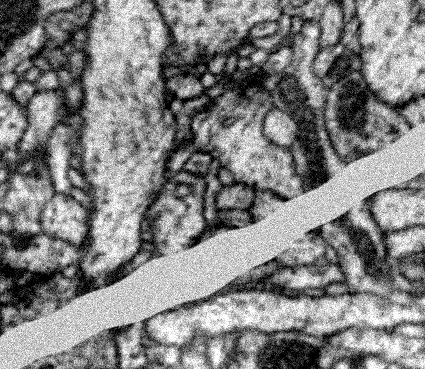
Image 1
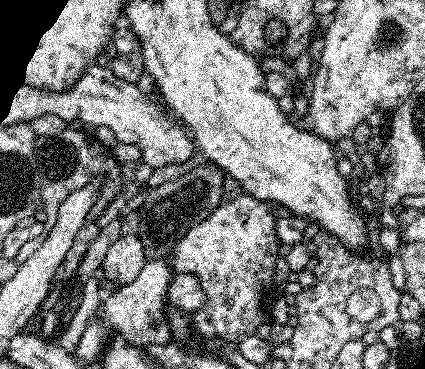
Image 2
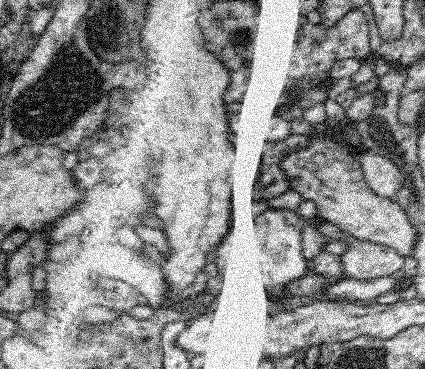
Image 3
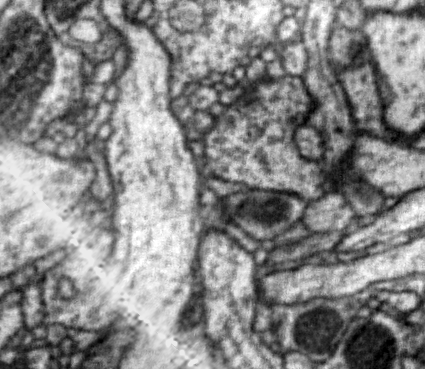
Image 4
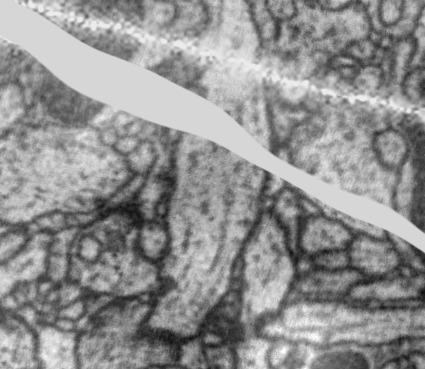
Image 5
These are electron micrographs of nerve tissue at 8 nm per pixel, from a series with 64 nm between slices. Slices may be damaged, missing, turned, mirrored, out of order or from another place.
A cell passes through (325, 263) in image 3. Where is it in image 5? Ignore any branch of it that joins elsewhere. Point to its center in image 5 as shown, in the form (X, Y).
(339, 260)

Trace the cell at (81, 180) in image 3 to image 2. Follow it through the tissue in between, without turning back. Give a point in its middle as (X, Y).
(359, 133)

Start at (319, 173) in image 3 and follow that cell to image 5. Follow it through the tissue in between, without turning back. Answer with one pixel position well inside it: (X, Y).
(336, 142)

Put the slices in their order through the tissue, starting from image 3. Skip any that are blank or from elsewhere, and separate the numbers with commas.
3, 1, 5, 4, 2

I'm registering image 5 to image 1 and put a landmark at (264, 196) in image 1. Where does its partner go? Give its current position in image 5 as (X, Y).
(355, 238)

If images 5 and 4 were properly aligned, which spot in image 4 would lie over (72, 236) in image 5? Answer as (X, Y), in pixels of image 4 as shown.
(46, 281)

